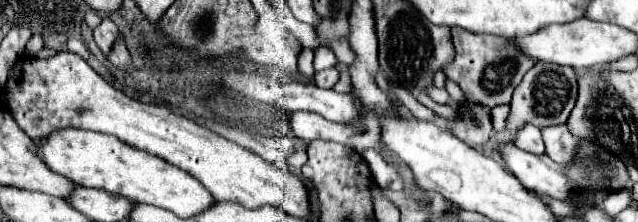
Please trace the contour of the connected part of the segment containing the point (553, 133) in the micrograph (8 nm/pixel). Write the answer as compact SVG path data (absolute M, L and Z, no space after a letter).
M557 125L557 127L547 127L547 129L541 129L543 133L543 141L545 141L545 147L547 147L547 155L559 163L559 165L567 165L573 155L575 155L575 149L579 147L579 141L575 137L571 137L571 133L567 133L567 127L565 125Z

